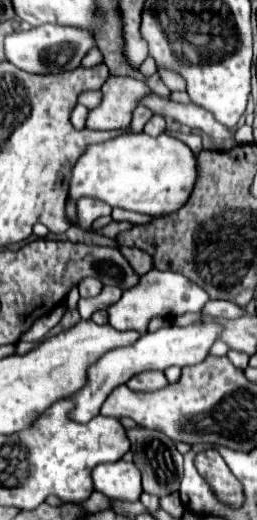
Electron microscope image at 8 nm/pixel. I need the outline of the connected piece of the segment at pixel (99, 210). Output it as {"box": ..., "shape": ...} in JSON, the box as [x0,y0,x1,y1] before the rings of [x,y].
{"box":[77,198,111,232],"shape":[[[91,198],[77,200],[77,222],[83,232],[87,232],[87,228],[91,228],[91,224],[101,216],[111,216],[109,204],[99,202],[99,200],[91,200]]]}

